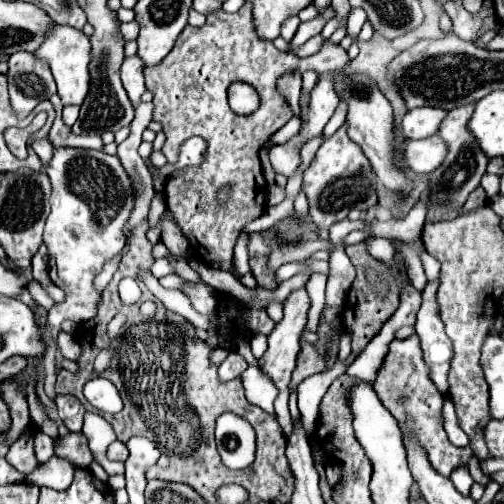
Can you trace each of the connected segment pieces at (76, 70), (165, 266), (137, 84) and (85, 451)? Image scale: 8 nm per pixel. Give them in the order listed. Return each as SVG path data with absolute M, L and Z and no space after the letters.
M54 26L52 34L46 36L44 44L34 54L38 58L48 60L56 86L58 86L58 96L62 98L62 104L64 106L70 106L70 104L82 106L82 102L90 90L90 70L88 70L90 60L92 60L90 38L82 30L68 28L68 26Z
M164 258L156 260L156 262L152 264L150 272L152 272L152 276L156 276L156 278L162 278L162 276L166 276L166 274L174 274L174 270L172 270L170 262L168 262L168 260L164 260Z
M138 56L124 58L122 64L122 84L128 92L128 98L132 100L134 106L140 104L140 96L144 94L144 74L142 74L142 60Z
M68 432L54 444L54 456L64 458L76 466L87 468L94 461L92 452L88 448L88 440L82 432Z

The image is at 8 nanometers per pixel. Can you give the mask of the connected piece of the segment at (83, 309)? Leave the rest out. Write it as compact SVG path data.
M54 148L46 172L52 180L52 212L46 218L44 242L52 266L56 266L52 280L66 292L66 300L48 312L48 328L58 330L64 320L82 324L96 316L100 292L94 286L94 278L106 262L120 256L126 244L122 226L134 206L134 194L118 156L110 156L104 150Z

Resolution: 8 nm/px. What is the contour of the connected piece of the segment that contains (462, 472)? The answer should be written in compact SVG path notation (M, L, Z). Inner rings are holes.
M458 466L452 474L450 474L450 480L454 482L454 486L462 492L462 494L466 494L468 496L468 492L470 492L470 486L474 484L474 480L472 480L472 476L468 474L468 466Z

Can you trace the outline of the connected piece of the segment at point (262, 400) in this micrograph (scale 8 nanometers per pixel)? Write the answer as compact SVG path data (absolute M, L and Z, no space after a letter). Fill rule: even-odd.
M248 366L242 373L242 382L244 382L244 390L246 390L246 400L254 406L260 406L264 412L272 414L274 412L272 404L278 396L272 380L268 380L264 376L264 372L260 372L260 368Z

